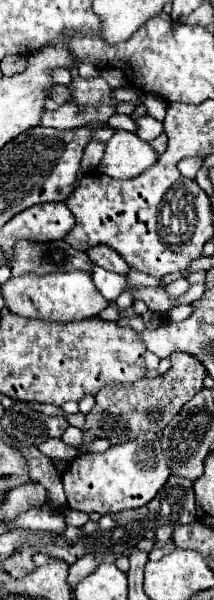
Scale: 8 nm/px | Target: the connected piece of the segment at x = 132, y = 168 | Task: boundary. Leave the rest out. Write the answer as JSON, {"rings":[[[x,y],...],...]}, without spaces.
{"rings":[[[117,130],[107,142],[105,156],[99,162],[99,172],[111,178],[135,178],[149,170],[157,158],[159,154],[149,142],[133,132]]]}

